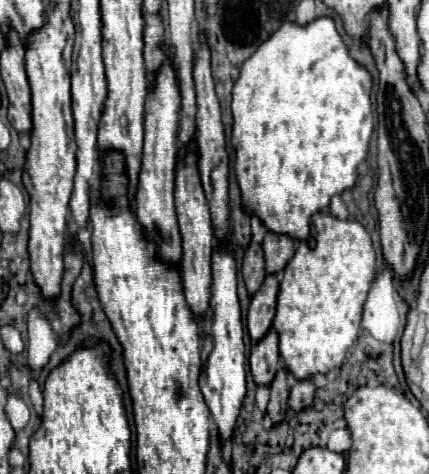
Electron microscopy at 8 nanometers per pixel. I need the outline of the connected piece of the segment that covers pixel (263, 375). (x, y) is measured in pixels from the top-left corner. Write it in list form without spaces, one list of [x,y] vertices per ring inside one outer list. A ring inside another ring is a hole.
[[[270,330],[250,354],[250,372],[256,386],[270,386],[276,372],[282,368],[280,352],[278,352],[278,334]]]

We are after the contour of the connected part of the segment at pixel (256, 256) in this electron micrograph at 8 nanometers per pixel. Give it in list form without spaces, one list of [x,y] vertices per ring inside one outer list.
[[[250,244],[242,262],[242,276],[246,282],[246,288],[252,294],[256,294],[266,278],[266,270],[264,270],[264,254],[262,254],[262,246],[258,244]]]

